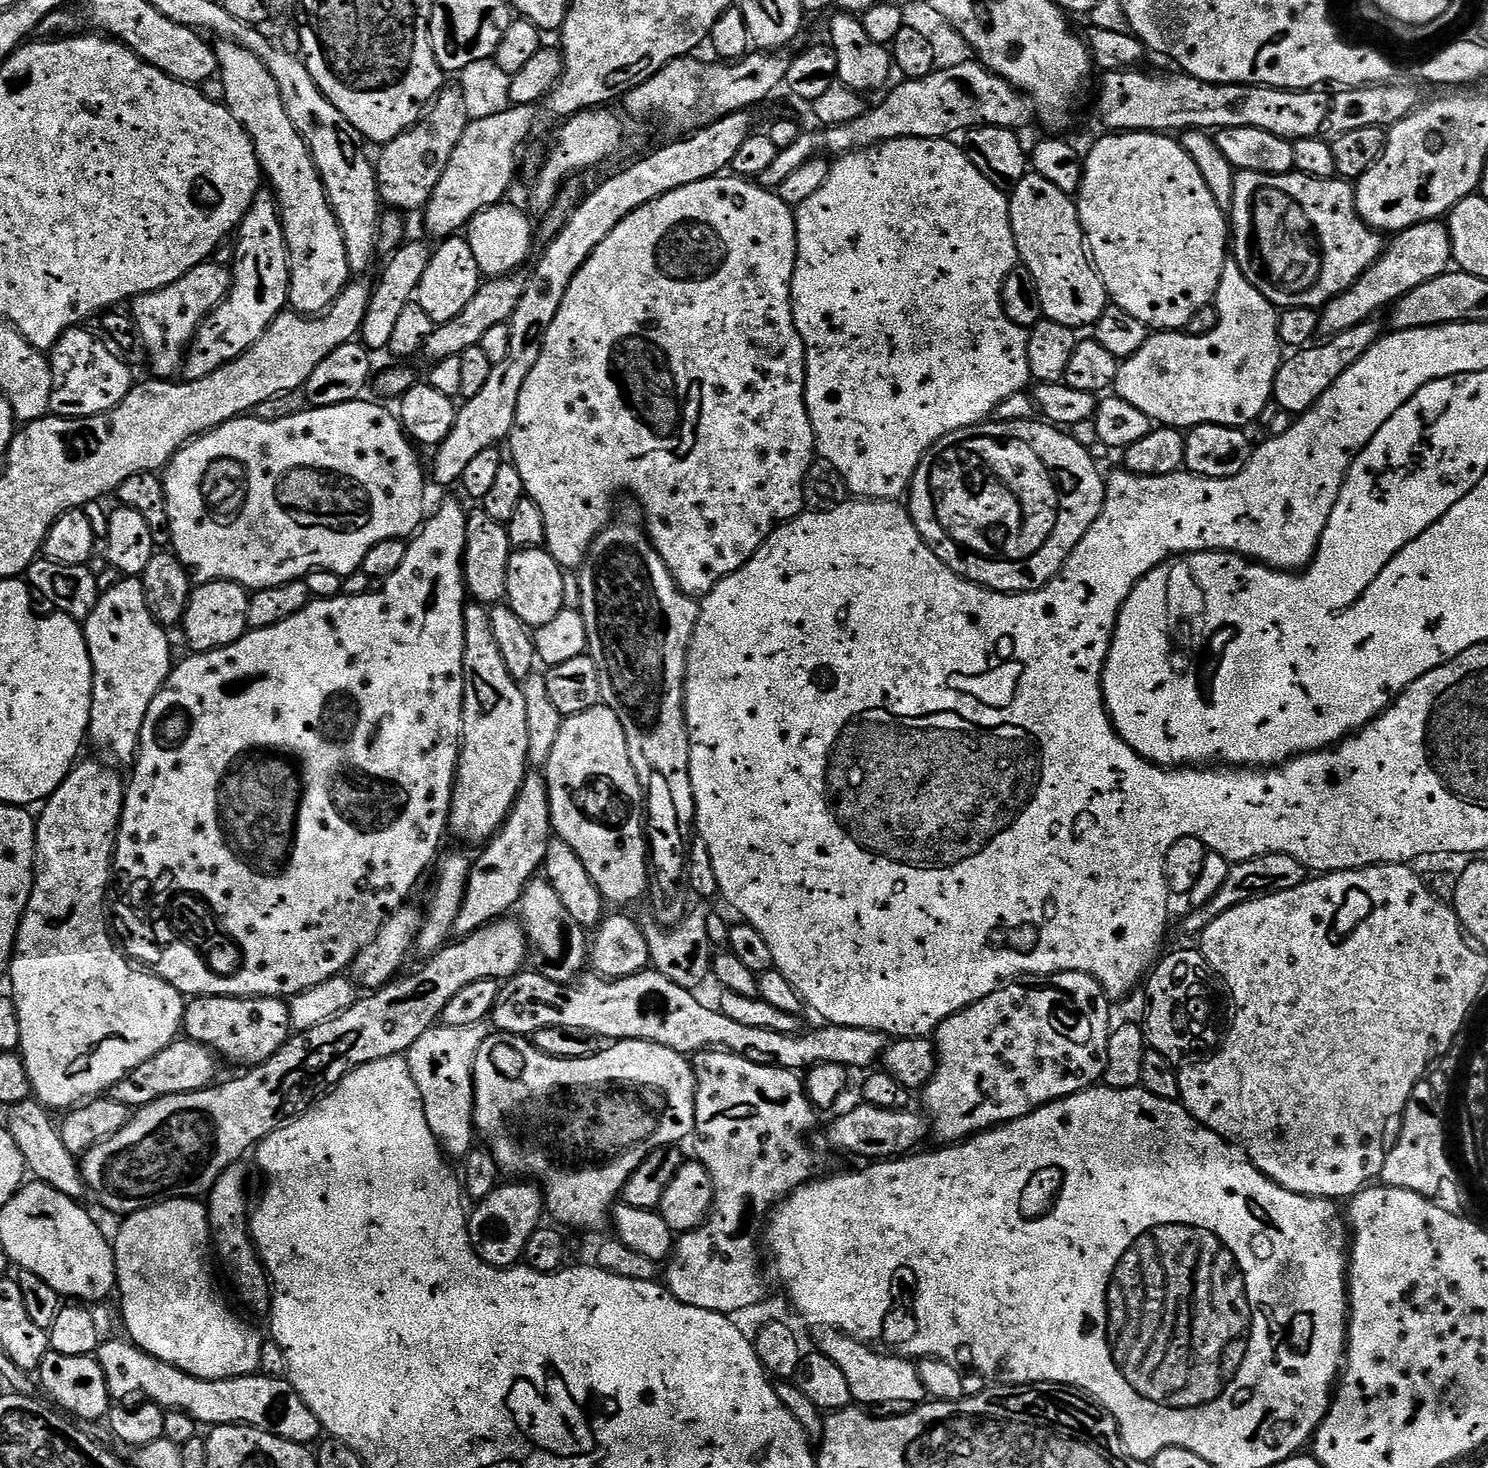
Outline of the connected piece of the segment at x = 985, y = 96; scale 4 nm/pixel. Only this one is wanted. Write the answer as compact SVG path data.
M969 59L964 65L949 69L935 69L920 80L905 79L898 85L877 108L869 107L858 118L847 120L844 124L833 123L832 128L820 128L817 132L801 131L794 143L777 151L773 164L758 177L761 188L779 189L779 184L787 185L795 172L799 172L803 164L809 164L813 158L819 157L820 152L829 152L832 158L845 156L848 152L858 152L861 148L872 148L876 144L885 144L898 138L913 136L927 140L943 140L963 134L970 128L1011 128L1021 130L1034 120L1034 109L1023 92L1017 92L1016 87L1008 80L1003 80L998 74L975 59Z

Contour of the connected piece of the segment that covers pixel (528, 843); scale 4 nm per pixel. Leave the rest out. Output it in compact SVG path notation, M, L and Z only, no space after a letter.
M530 772L525 776L523 780L522 790L519 791L518 798L515 800L514 806L511 808L511 812L508 815L507 822L503 824L500 830L492 837L491 840L481 849L482 854L473 861L473 866L471 870L471 874L468 875L467 882L467 890L464 895L464 900L462 906L459 908L458 918L455 919L455 926L453 931L459 937L468 936L470 933L477 932L480 928L483 928L485 925L489 923L495 923L498 919L505 917L509 912L508 910L512 909L512 911L519 905L519 901L521 897L524 895L525 887L528 885L529 881L531 881L540 871L544 865L544 860L546 856L546 850L549 849L549 842L553 839L554 829L552 827L552 811L549 809L549 794L548 794L548 782L547 777L543 774L535 774L535 772Z

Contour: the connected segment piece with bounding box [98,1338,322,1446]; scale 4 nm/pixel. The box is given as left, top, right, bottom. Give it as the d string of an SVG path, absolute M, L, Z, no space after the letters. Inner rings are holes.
M124 1338L105 1339L98 1349L98 1359L113 1401L124 1402L127 1396L144 1396L140 1398L149 1404L159 1404L165 1410L187 1412L201 1425L246 1424L305 1446L315 1445L321 1439L320 1420L314 1418L314 1410L302 1402L298 1390L294 1390L287 1379L253 1374L229 1380L199 1380L146 1354Z

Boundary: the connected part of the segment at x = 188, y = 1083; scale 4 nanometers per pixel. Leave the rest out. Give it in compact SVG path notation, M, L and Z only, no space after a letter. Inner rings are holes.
M177 1038L170 1046L166 1046L166 1050L154 1054L150 1062L142 1062L138 1070L122 1078L122 1082L112 1087L110 1096L111 1099L122 1102L129 1110L135 1110L150 1102L158 1102L158 1098L202 1092L205 1088L213 1087L217 1083L216 1063L218 1063L218 1057L211 1048L187 1038Z

